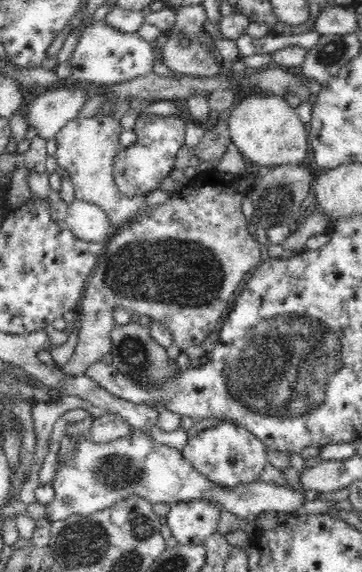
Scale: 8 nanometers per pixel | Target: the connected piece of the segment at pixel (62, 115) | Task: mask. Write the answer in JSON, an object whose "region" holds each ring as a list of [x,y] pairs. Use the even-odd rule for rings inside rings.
{"region":[[[79,87],[41,90],[22,106],[21,117],[28,128],[36,131],[38,137],[54,139],[66,123],[76,118],[89,96]]]}

